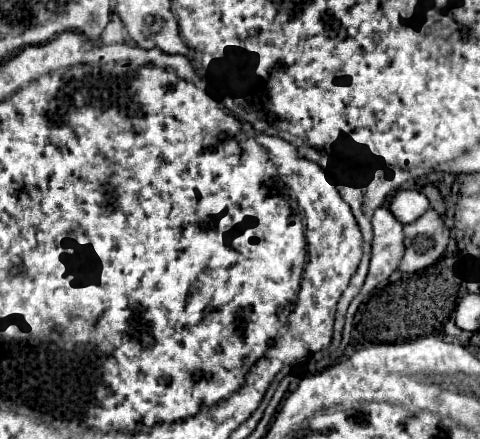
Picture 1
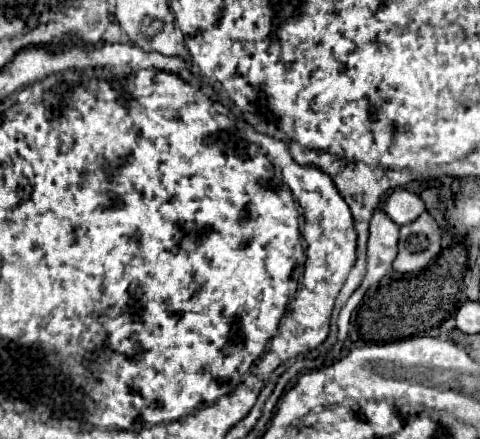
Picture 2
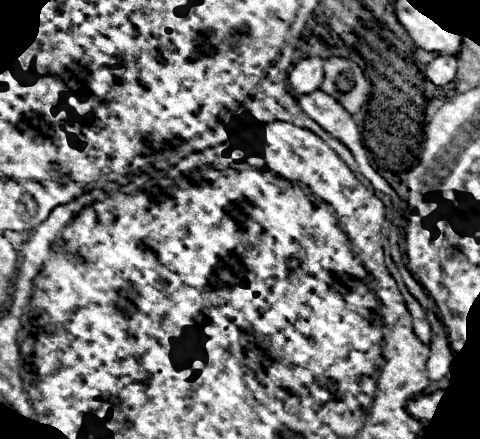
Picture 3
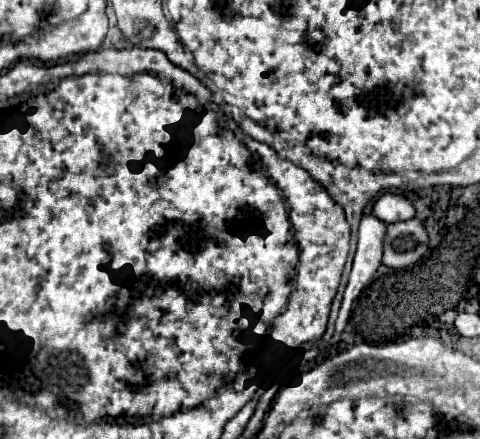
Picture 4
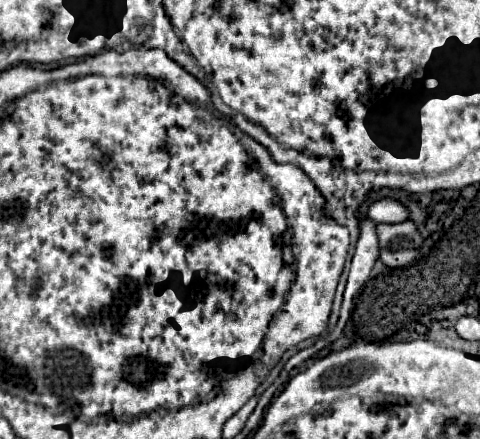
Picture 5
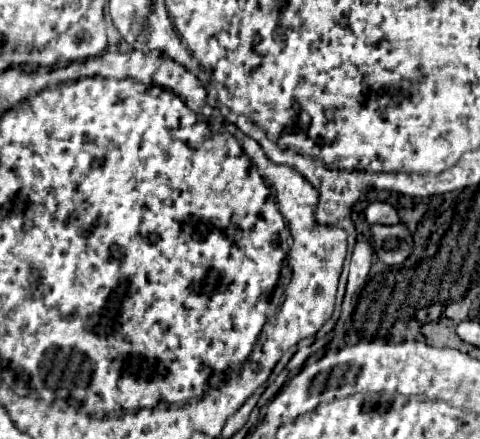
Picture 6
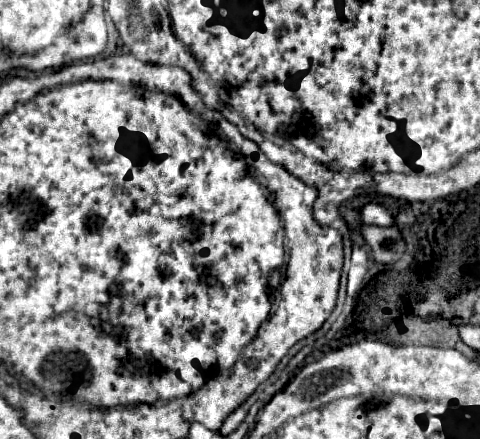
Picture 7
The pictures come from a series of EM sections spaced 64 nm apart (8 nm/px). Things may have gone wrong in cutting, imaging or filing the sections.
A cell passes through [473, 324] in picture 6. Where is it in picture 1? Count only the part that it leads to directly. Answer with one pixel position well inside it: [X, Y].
[471, 307]

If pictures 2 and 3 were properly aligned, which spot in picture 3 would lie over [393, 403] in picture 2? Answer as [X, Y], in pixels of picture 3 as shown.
[475, 176]

